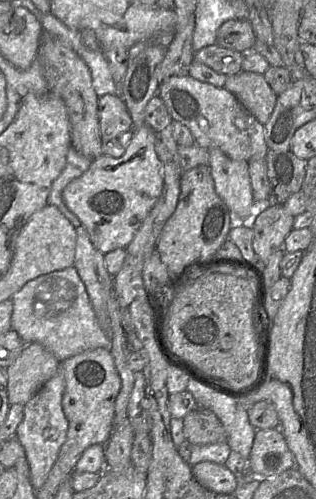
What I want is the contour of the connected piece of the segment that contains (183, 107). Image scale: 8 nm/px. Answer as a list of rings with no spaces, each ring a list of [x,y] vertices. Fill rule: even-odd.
[[[189,75],[171,76],[160,84],[158,95],[171,118],[188,127],[199,146],[219,148],[233,160],[265,159],[269,148],[265,142],[264,125],[224,87],[215,87]]]

